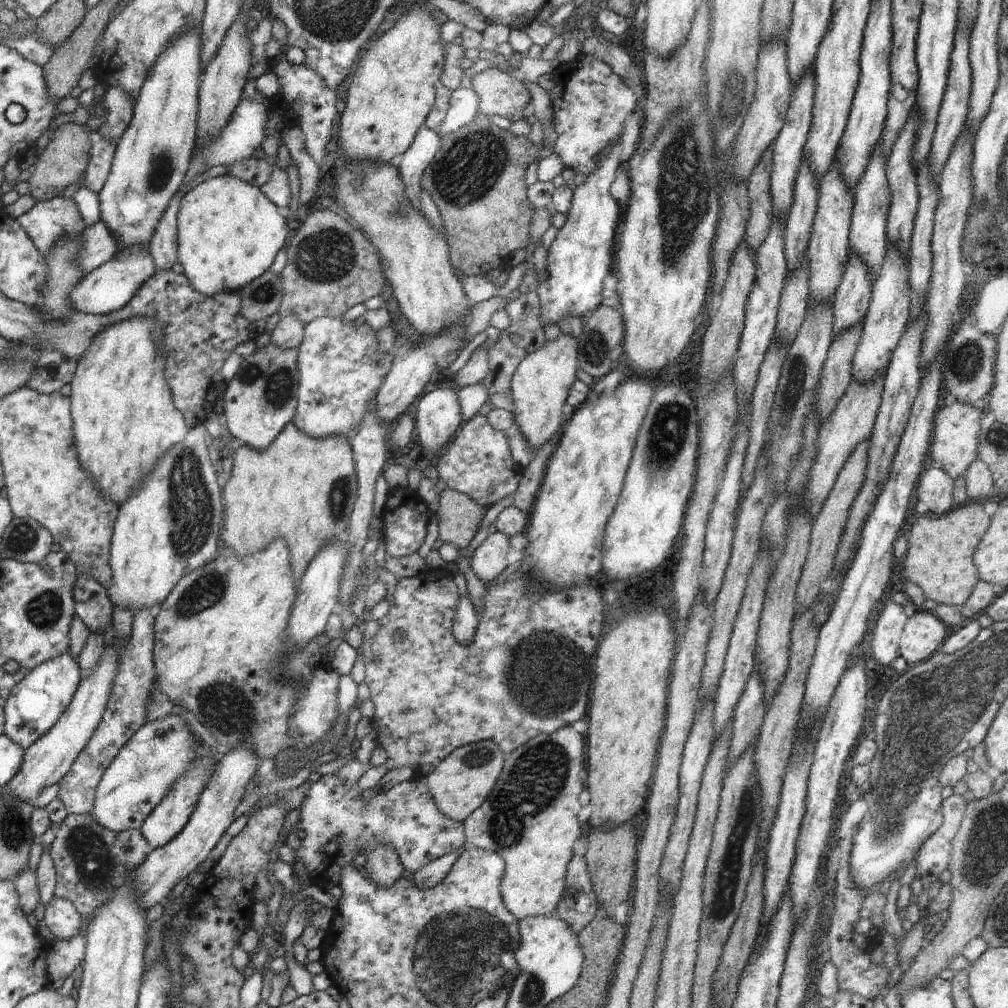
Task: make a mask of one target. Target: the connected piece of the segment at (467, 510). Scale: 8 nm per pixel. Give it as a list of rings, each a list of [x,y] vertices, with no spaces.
[[[446,487],[439,496],[439,507],[436,512],[439,516],[439,538],[444,543],[452,543],[461,554],[462,549],[469,546],[469,542],[475,537],[487,510],[488,508],[479,505],[468,495]]]

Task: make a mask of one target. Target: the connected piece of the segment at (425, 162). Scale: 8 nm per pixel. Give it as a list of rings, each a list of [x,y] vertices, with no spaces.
[[[422,126],[410,148],[404,154],[395,156],[390,162],[399,170],[405,195],[418,211],[422,194],[421,176],[434,160],[440,145],[441,138],[438,134]]]

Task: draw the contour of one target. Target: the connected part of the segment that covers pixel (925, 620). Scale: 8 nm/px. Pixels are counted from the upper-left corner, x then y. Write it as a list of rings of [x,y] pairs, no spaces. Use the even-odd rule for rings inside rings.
[[[930,606],[917,608],[912,616],[907,618],[904,625],[901,640],[899,641],[900,656],[906,660],[908,666],[929,659],[936,651],[942,647],[944,639],[947,637],[946,625],[932,613]]]

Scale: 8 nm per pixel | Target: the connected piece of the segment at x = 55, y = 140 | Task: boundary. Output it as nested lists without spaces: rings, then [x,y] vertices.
[[[62,121],[56,130],[50,133],[50,142],[42,154],[38,154],[35,162],[36,168],[28,180],[30,184],[30,196],[35,202],[49,201],[62,194],[70,184],[78,182],[82,178],[91,157],[89,139],[90,127],[84,122],[68,123]]]

